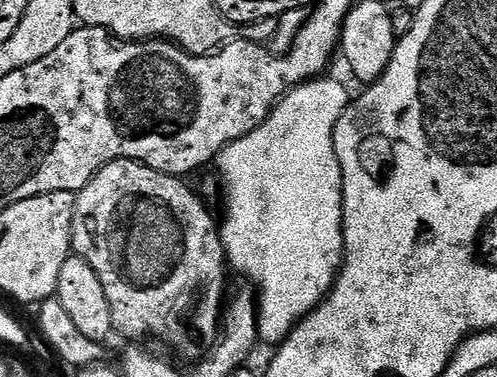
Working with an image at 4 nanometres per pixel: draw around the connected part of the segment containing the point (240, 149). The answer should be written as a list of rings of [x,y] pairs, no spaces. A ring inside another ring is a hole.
[[[319,78],[311,80],[298,87],[290,89],[281,100],[274,106],[269,118],[263,122],[252,134],[232,142],[218,155],[216,169],[222,175],[222,188],[226,191],[226,221],[221,221],[222,244],[226,247],[226,258],[231,269],[243,272],[256,289],[256,303],[258,306],[258,338],[263,345],[277,346],[289,336],[290,331],[327,296],[338,278],[338,270],[342,267],[342,171],[338,155],[334,149],[334,131],[336,122],[346,112],[352,103],[352,96],[346,93],[346,88],[338,80],[326,80]]]

